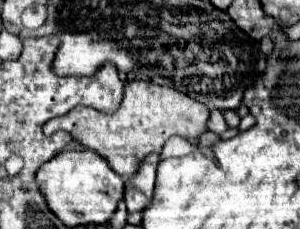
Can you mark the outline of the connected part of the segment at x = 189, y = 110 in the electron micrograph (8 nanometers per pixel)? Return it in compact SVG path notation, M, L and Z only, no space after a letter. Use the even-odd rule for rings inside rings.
M134 80L126 84L122 104L116 112L104 114L90 106L78 106L64 116L48 120L44 124L44 132L46 136L52 136L58 130L72 132L78 144L104 156L110 168L114 168L114 172L118 172L122 178L128 178L136 172L138 162L152 152L160 152L170 136L200 136L202 132L206 132L206 122L208 108L204 104L192 100L176 88Z

